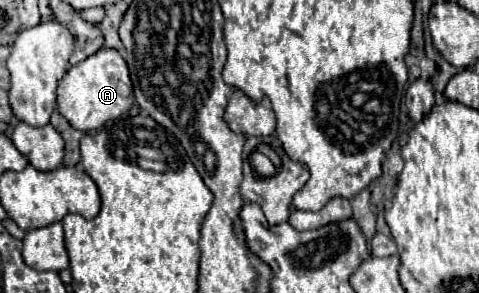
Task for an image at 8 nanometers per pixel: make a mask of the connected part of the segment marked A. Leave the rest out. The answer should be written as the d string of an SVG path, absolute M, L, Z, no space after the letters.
M109 47L99 49L95 55L71 67L57 87L59 113L79 131L99 129L109 119L117 119L129 113L133 101L135 97L133 97L133 85L127 63L117 49L109 49Z

